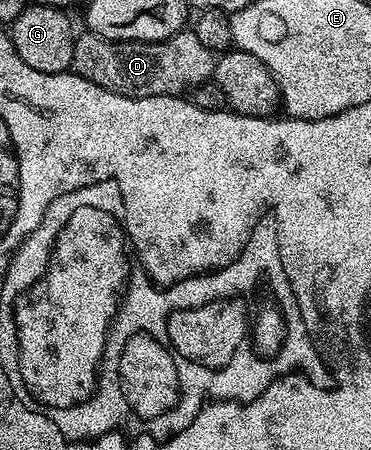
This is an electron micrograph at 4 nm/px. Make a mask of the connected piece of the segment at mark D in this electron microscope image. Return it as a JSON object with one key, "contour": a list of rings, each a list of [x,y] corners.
{"contour":[[[182,30],[166,40],[108,40],[96,32],[82,31],[73,42],[72,71],[77,75],[131,98],[184,97],[212,77],[218,57],[192,30]]]}

